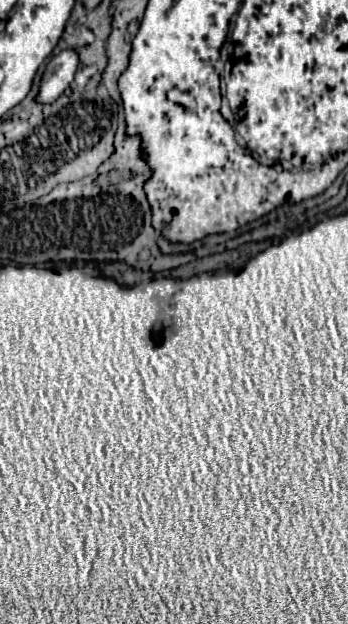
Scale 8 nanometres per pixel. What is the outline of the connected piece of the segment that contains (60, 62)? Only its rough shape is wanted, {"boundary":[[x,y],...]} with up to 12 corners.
{"boundary":[[65,49],[43,73],[39,103],[57,101],[71,85],[79,53]]}

